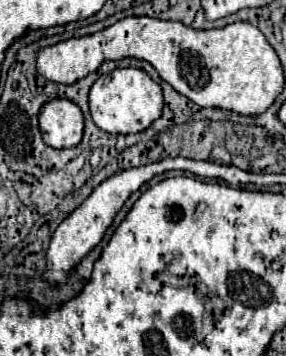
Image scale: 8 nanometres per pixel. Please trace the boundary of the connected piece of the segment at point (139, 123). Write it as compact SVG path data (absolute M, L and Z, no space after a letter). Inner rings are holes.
M116 68L108 74L100 74L88 94L90 116L98 128L108 134L136 134L148 128L162 114L162 88L138 68Z

